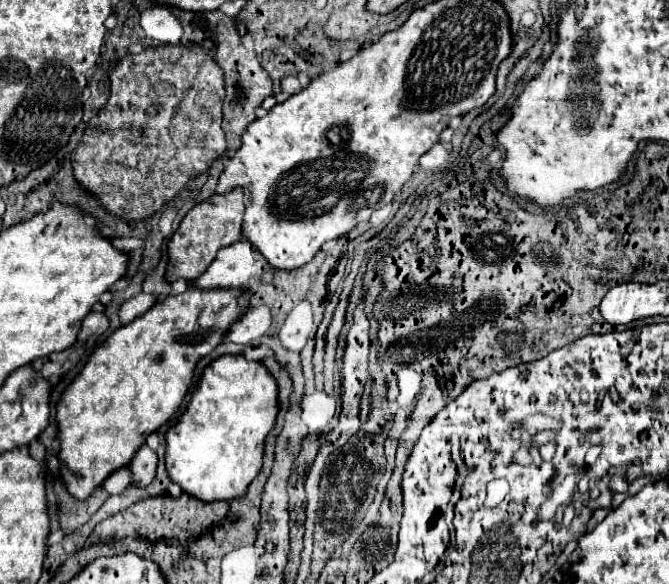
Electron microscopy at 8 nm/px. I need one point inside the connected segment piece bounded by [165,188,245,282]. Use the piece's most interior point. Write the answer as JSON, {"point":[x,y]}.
{"point":[217,222]}

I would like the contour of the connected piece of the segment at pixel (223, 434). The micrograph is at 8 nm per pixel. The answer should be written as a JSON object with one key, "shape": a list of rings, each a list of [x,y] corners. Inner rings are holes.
{"shape":[[[241,354],[217,358],[203,370],[191,404],[179,422],[165,434],[169,478],[203,502],[241,498],[263,466],[265,440],[277,414],[279,388],[261,362],[245,360]]]}

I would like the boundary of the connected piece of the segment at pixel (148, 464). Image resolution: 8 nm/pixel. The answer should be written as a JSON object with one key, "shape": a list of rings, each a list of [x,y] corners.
{"shape":[[[147,444],[141,446],[141,450],[137,450],[137,454],[133,456],[129,468],[133,472],[135,486],[141,486],[141,488],[149,486],[155,478],[155,470],[157,470],[157,452],[153,452]]]}

